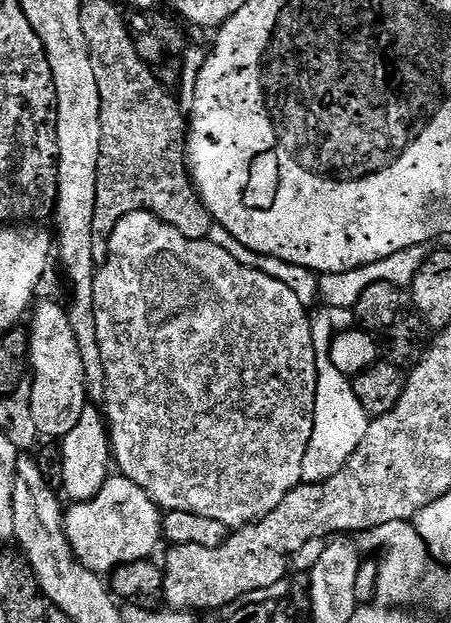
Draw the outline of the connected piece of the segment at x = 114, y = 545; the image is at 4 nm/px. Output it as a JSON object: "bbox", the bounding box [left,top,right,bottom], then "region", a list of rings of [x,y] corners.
{"bbox":[62,474,162,573],"region":[[[113,474],[101,485],[92,500],[86,500],[84,503],[72,503],[68,508],[62,515],[63,531],[68,538],[68,544],[72,546],[72,552],[76,554],[76,560],[91,571],[111,573],[115,567],[120,567],[124,563],[133,563],[139,559],[155,556],[156,546],[162,543],[161,508],[157,507],[156,502],[125,475]]]}

